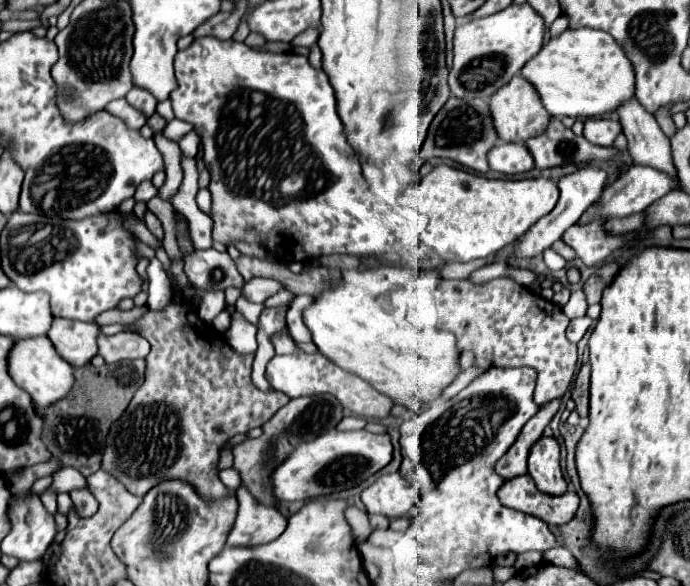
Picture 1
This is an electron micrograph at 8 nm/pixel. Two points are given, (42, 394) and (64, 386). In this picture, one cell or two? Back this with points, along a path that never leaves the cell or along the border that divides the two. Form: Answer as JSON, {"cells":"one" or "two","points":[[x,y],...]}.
{"cells":"one","points":[[53,394]]}

